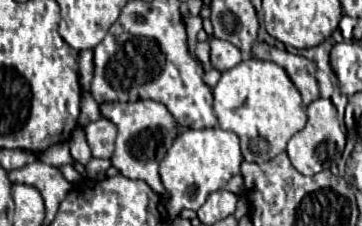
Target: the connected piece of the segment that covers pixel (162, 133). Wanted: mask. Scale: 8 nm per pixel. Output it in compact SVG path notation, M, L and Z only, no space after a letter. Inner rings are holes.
M104 101L100 103L100 113L108 121L112 121L118 129L118 141L116 141L116 151L112 157L112 165L126 177L130 179L142 179L146 181L158 195L164 195L166 191L162 189L158 165L162 157L166 155L166 149L172 145L174 137L178 135L178 125L174 117L170 117L170 111L156 101L134 101L134 103L110 103Z

